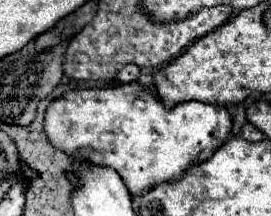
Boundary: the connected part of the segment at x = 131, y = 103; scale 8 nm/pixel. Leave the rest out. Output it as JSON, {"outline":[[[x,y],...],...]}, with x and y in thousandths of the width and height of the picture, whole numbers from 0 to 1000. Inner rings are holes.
{"outline":[[[491,380],[373,417],[262,417],[232,454],[196,463],[166,519],[166,620],[181,667],[240,704],[269,750],[299,741],[380,778],[417,778],[446,815],[476,889],[535,889],[579,852],[661,833],[690,778],[705,778],[712,759],[742,759],[749,741],[771,741],[771,722],[830,657],[838,620],[852,620],[852,537],[830,491],[749,472],[675,472],[616,509],[557,417]]]}

